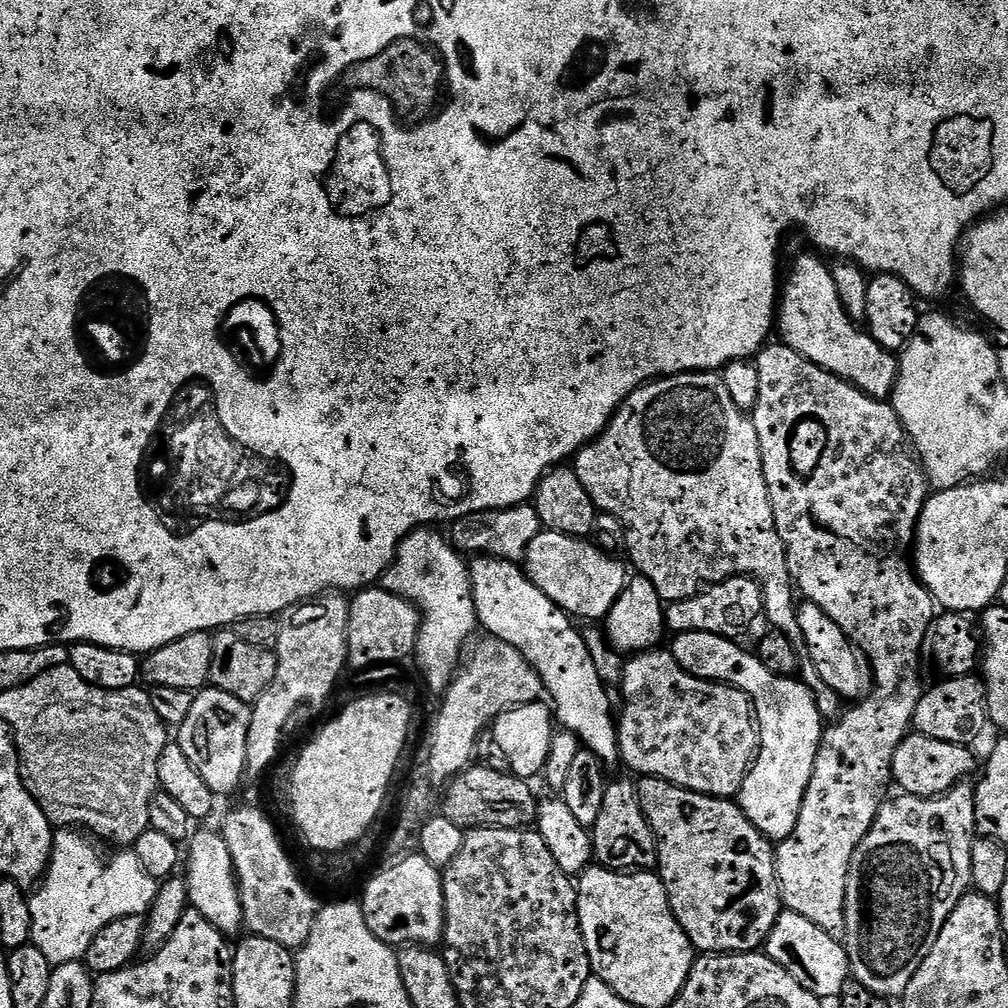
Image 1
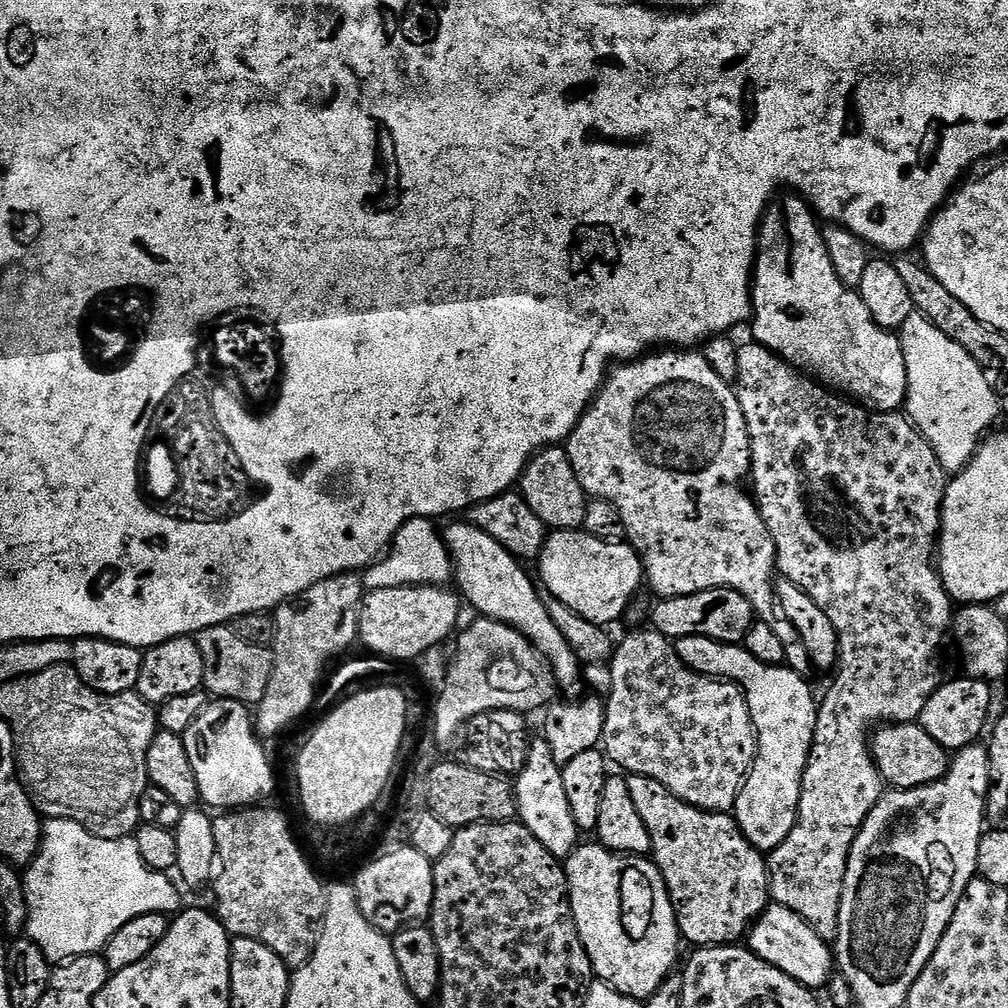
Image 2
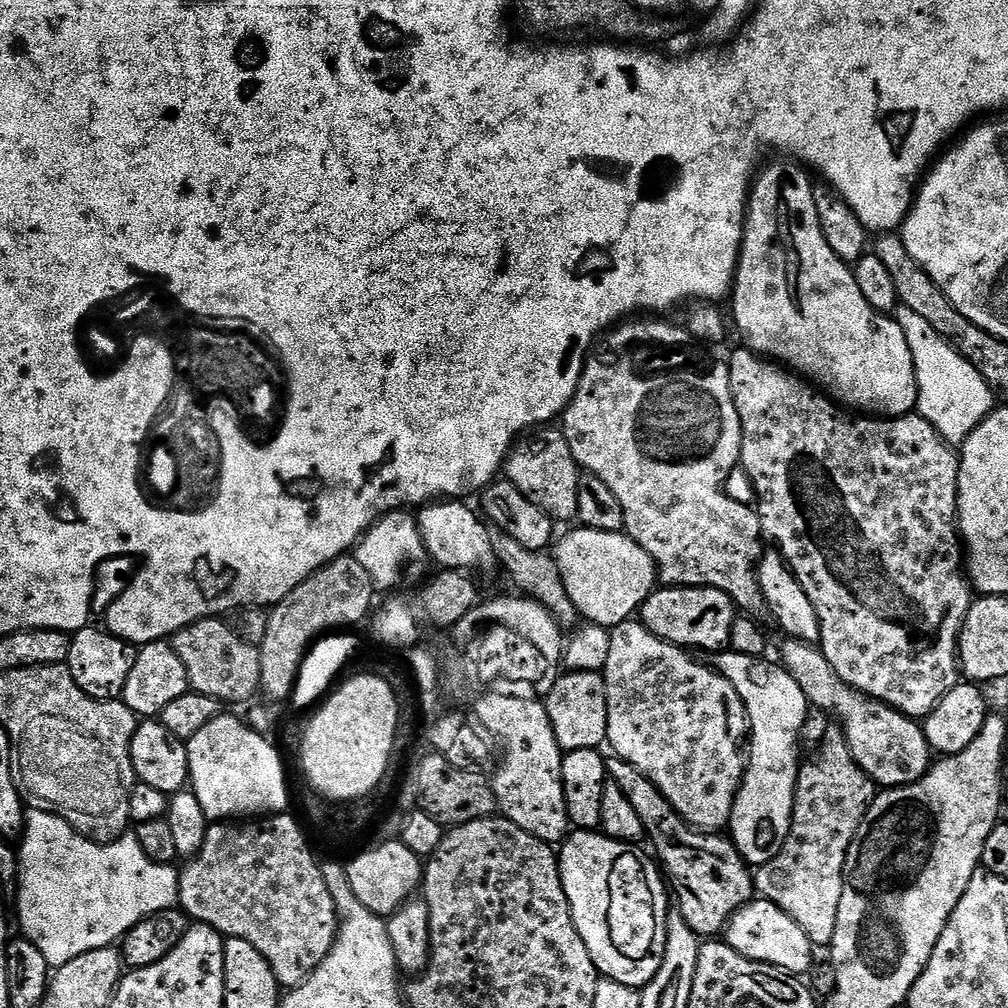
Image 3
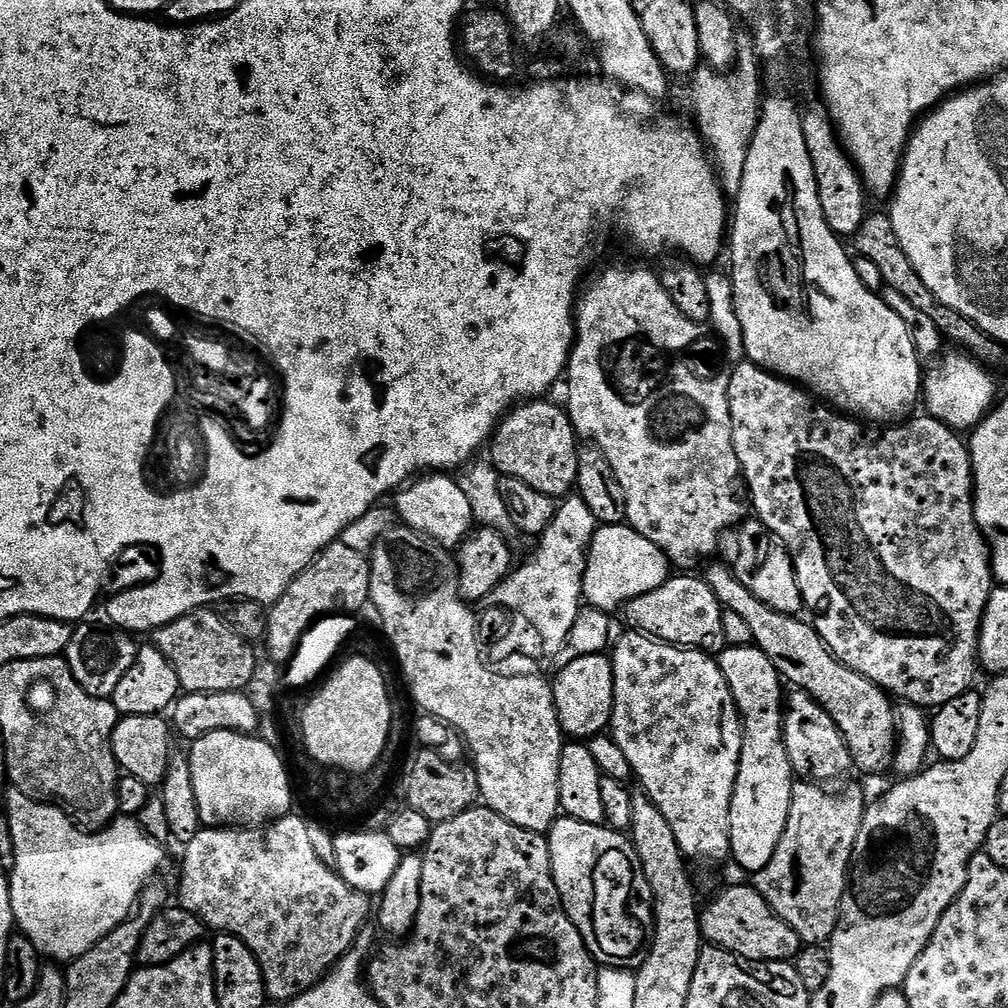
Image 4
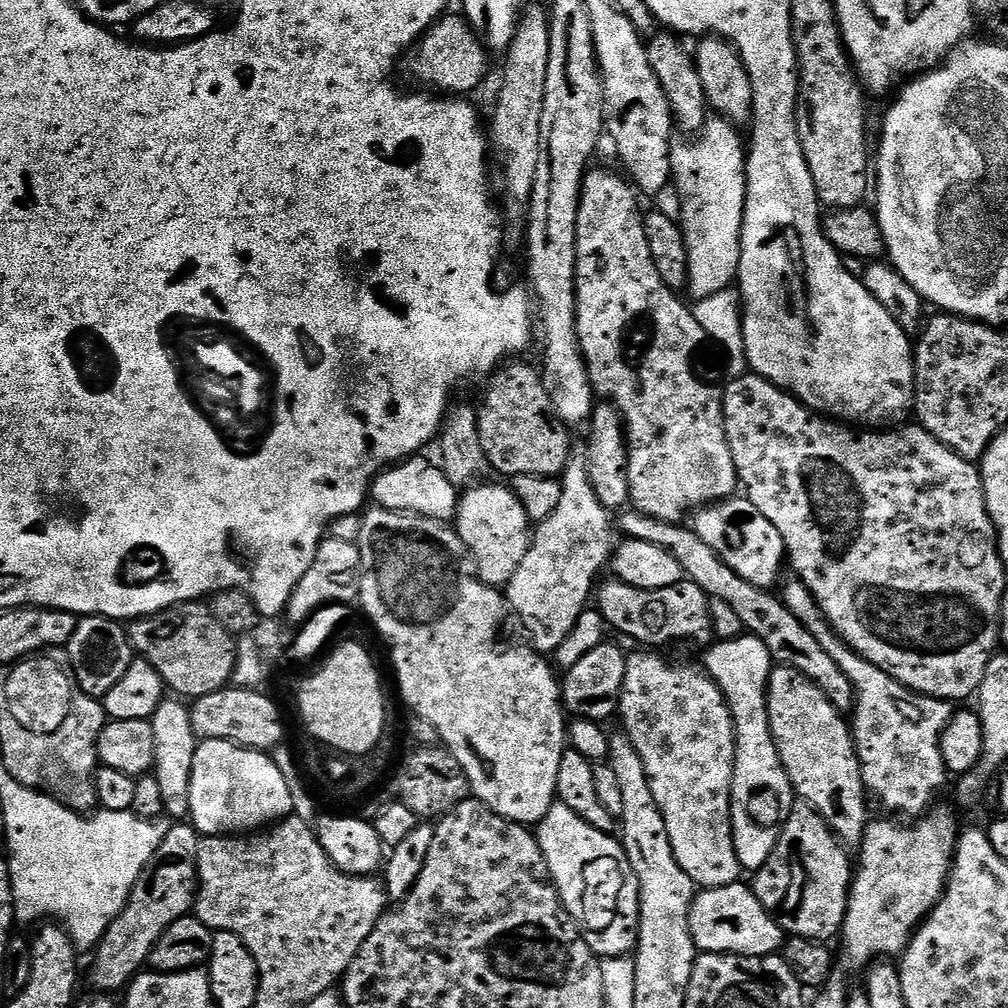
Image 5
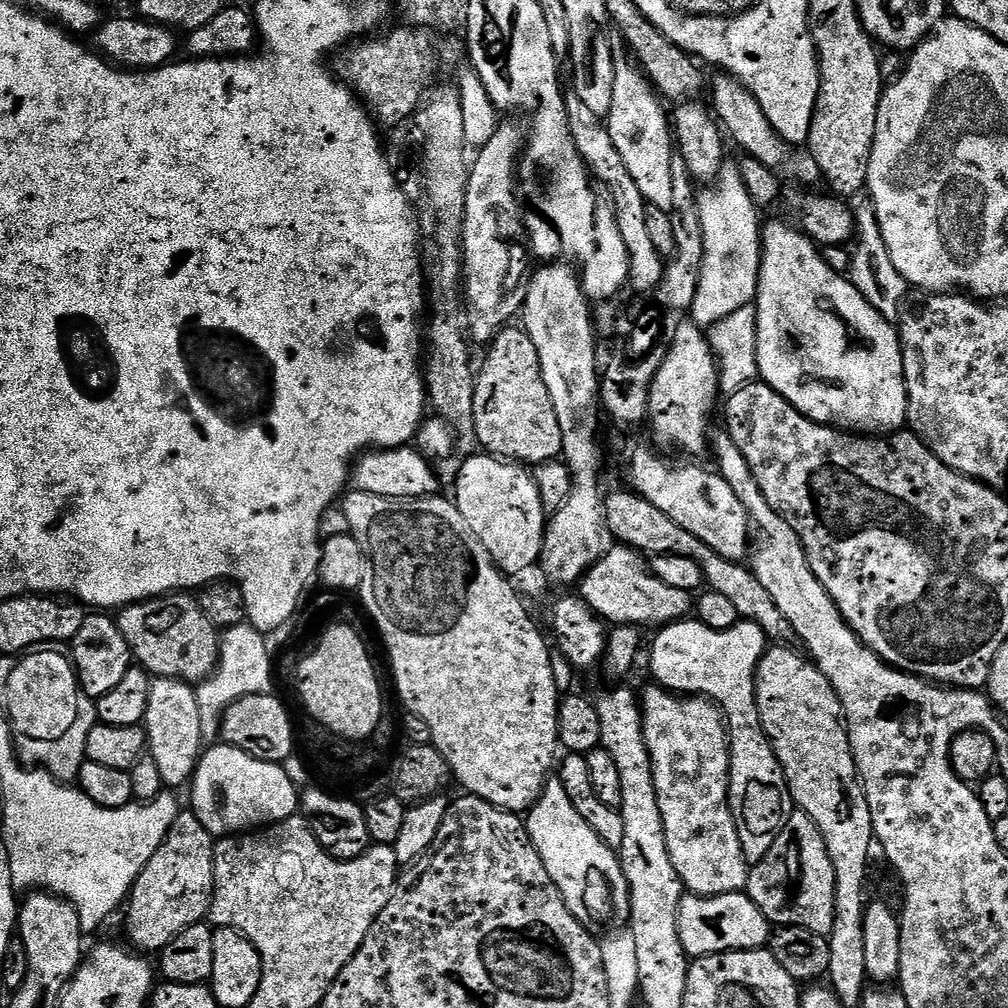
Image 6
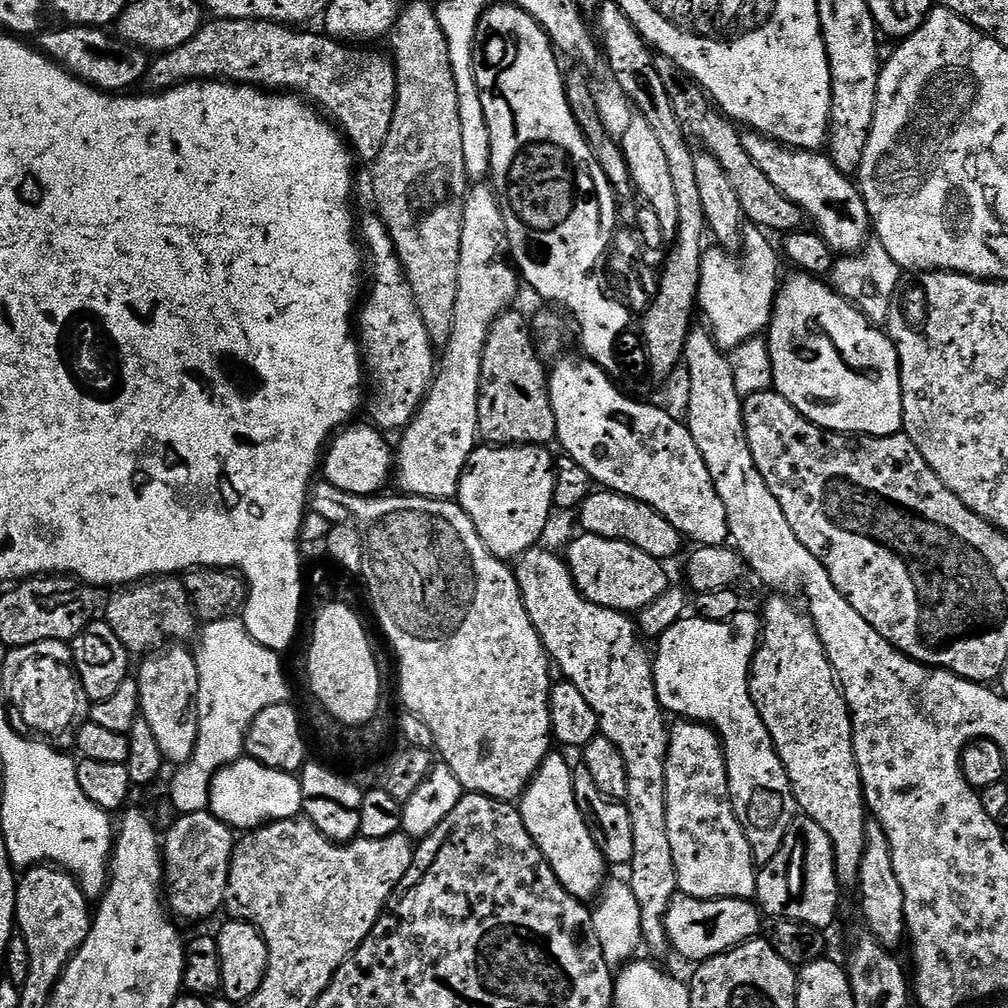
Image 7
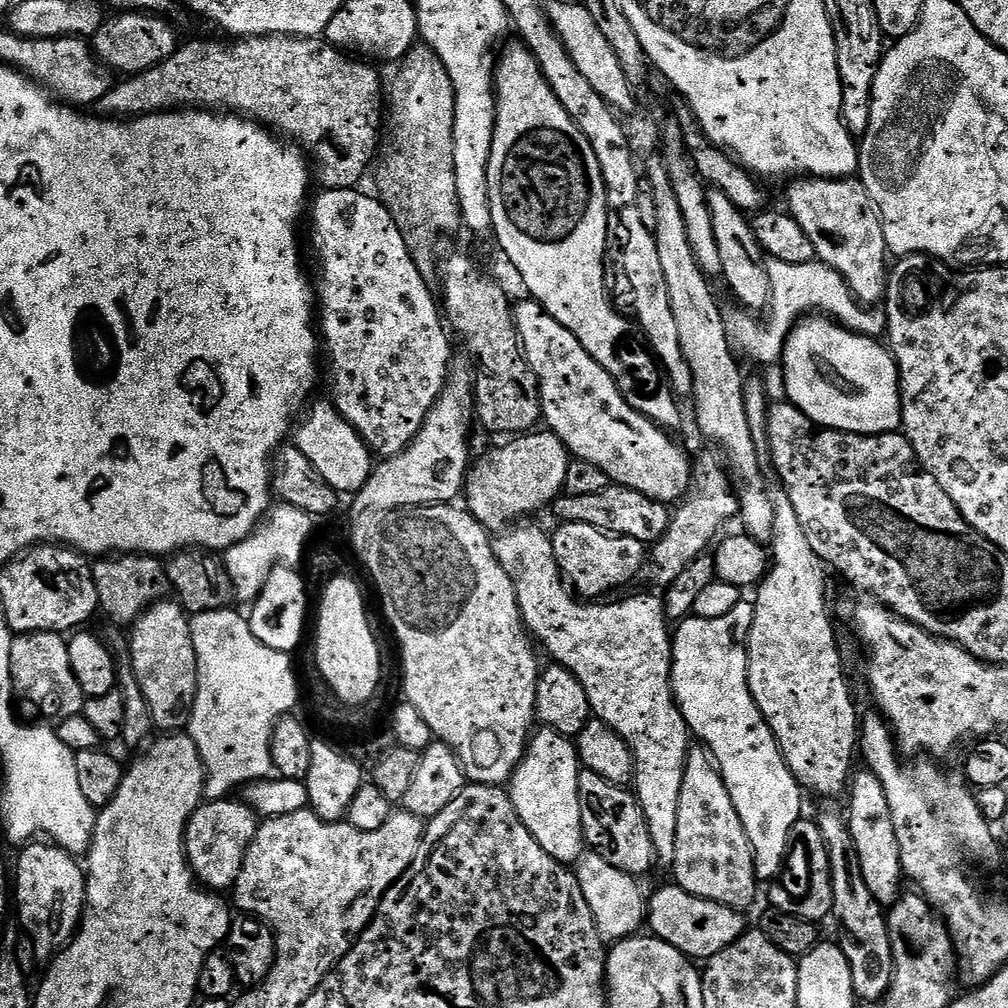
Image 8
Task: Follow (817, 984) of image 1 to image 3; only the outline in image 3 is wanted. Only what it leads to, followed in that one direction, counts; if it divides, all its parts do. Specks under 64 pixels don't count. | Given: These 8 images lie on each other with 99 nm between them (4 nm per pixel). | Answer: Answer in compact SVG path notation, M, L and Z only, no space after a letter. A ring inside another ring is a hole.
M763 898L749 900L726 921L726 942L738 954L781 968L784 972L804 974L814 964L814 959L812 960L814 946L810 938L806 938L806 930L802 930L802 926L798 926L798 922L790 918L790 914L774 906L774 902Z

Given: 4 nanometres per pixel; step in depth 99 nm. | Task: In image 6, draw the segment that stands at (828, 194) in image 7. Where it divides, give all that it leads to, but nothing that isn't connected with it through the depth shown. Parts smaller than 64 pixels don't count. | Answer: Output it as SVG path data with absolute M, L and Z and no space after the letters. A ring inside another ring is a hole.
M716 74L716 77L714 77L713 80L711 77L710 92L711 92L711 88L712 88L712 104L710 103L711 111L714 113L715 119L718 121L721 129L723 129L723 131L726 133L727 139L729 141L731 141L731 143L733 140L733 142L736 143L737 146L741 148L741 150L742 150L741 153L743 153L744 156L754 157L754 159L756 159L758 162L762 162L762 166L766 166L767 168L769 168L770 171L772 171L774 173L783 174L785 177L787 177L786 175L788 175L789 178L792 180L801 180L801 182L804 183L801 185L812 186L812 185L808 185L808 184L816 184L817 183L819 185L821 183L822 177L820 175L820 171L818 170L818 164L816 162L814 162L814 158L812 157L812 155L810 155L806 150L797 150L795 147L793 147L793 145L786 144L784 142L784 140L781 139L781 137L779 135L777 135L776 131L774 130L774 126L770 126L770 122L766 118L766 114L762 114L762 106L758 106L758 102L754 98L754 94L750 94L749 92L747 92L743 88L743 86L741 86L741 84L739 84L736 81L736 79L734 77L729 76L727 74Z

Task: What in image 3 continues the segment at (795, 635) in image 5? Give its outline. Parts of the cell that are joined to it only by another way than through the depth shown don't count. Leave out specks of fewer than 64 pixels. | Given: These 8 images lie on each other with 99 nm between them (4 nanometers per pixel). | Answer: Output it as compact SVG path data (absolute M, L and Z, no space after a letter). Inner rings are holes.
M791 638L783 642L785 644L780 648L779 663L792 675L794 682L802 686L802 694L806 694L813 709L833 712L840 719L838 727L850 746L854 762L858 762L858 766L871 778L873 784L881 789L901 788L926 775L934 763L934 753L928 745L923 727L913 717L842 682L842 678L834 674L834 666L826 662L824 653L816 644Z

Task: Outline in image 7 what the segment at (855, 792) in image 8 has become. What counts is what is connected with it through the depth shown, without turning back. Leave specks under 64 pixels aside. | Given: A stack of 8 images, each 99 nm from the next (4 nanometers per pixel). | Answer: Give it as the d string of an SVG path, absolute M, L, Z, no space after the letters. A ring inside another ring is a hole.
M870 822L866 826L866 846L862 854L862 870L858 881L860 888L860 908L864 911L864 924L878 943L889 950L896 950L900 943L905 943L906 898L902 898L902 886L898 874L894 874L894 862L890 842L887 841L883 828L878 823Z

